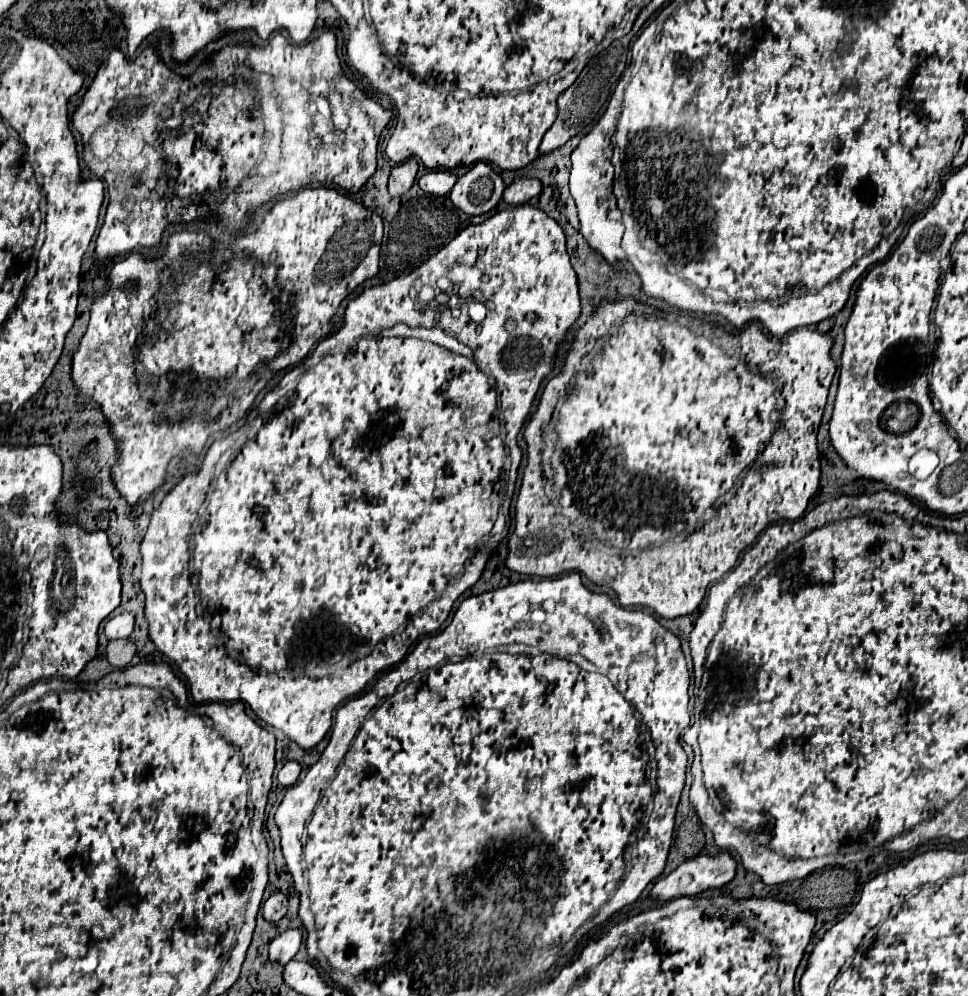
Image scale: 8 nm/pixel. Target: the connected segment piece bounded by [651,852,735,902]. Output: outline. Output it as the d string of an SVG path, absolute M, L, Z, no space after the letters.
M721 852L719 856L697 856L685 860L667 878L659 878L651 890L653 902L669 902L681 896L699 896L705 890L721 888L735 876L735 860Z

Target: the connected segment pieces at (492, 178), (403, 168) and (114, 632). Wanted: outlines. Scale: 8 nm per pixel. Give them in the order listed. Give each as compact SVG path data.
M479 162L457 180L451 190L451 202L465 214L477 216L493 210L503 190L501 176L487 162Z
M407 160L407 162L399 164L399 166L395 166L391 170L391 176L389 176L389 194L391 196L405 194L411 188L411 184L415 182L415 178L417 178L417 168L419 166L417 166L415 160Z
M125 612L125 614L119 614L115 618L111 618L107 624L105 624L105 634L109 640L119 640L119 638L129 638L131 632L133 632L133 624L135 624L135 618L133 614Z

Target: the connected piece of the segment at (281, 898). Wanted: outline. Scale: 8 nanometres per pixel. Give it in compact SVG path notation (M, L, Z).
M281 892L271 894L263 904L263 918L269 922L281 920L285 916L285 912L287 912L287 898Z

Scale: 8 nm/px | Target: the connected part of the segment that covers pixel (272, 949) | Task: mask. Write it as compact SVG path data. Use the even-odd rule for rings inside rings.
M287 930L269 944L269 960L277 964L287 964L297 954L299 946L301 946L301 932Z

